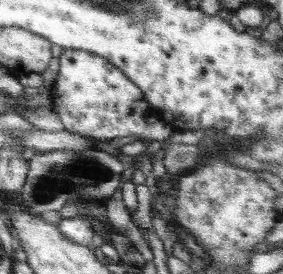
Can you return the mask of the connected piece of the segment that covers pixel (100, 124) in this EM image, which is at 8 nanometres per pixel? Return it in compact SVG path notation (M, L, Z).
M63 49L58 57L59 72L55 84L50 89L51 107L59 115L67 130L85 134L99 141L111 141L122 136L136 136L147 141L165 140L174 132L169 125L154 127L147 124L147 118L153 114L145 94L125 76L125 73L107 59L83 49Z

